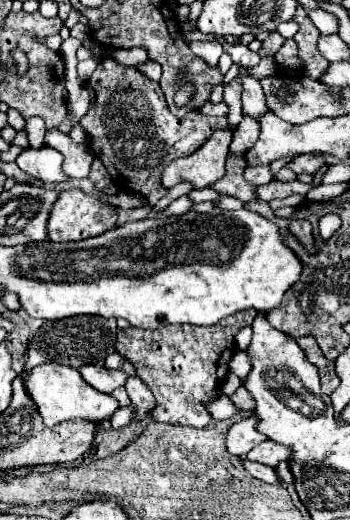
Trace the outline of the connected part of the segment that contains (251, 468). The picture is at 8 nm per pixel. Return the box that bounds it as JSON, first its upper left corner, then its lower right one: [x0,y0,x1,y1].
[243,460,279,484]

